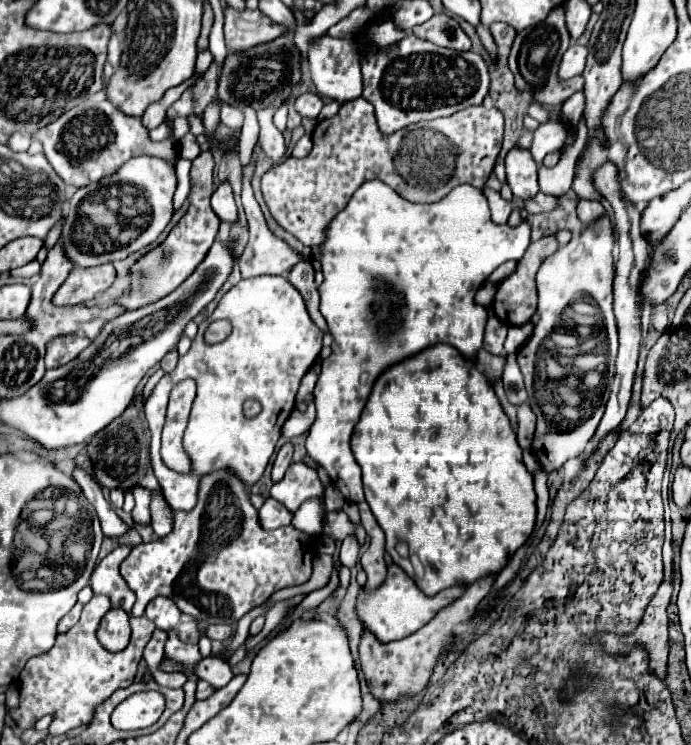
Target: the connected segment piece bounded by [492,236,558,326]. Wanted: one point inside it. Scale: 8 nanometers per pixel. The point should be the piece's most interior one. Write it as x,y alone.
515,303

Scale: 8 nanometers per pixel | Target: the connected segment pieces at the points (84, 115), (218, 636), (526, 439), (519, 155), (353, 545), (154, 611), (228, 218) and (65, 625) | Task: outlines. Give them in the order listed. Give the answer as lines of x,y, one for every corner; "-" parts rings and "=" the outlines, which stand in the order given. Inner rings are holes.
86,100
72,110
64,112
56,122
48,124
46,128
38,130
32,138
40,140
44,144
44,154
56,174
74,188
84,188
88,184
94,184
106,176
112,176
118,172
126,160
132,156
156,156
166,160
168,164
176,166
178,152
176,142
166,138
162,142
154,142
148,136
148,130
142,124
142,118
126,116
124,112
118,112
110,100
=
220,624
220,626
208,626
208,628
206,628
206,636
212,638
212,640
224,642
224,640
228,640
228,638
232,636
232,628
226,626
226,624
=
522,404
518,408
518,444
526,450
530,448
530,440
534,440
534,428
536,428
536,416
528,404
=
514,146
506,154
506,182
520,200
538,194
538,164
530,156
530,150
=
354,534
346,536
346,538
342,540
342,546
340,546
340,562
342,562
346,568
352,568
352,566
358,562
358,550
360,550
360,546
358,546
356,536
354,536
=
158,596
154,598
148,608
146,608
146,618
152,620
156,624
156,628
160,630
174,630
178,624
180,624
180,618
182,618
182,612
178,612
178,606
170,600
170,598
164,598
164,596
=
224,180
216,192
212,194
212,200
210,200
216,216
222,220
222,222
230,222
234,224
238,220
238,206
234,202
234,194
232,194
232,186
228,180
=
78,602
62,620
60,620
60,624
58,624
58,632
66,632
66,630
70,630
76,622
78,622
78,618
80,618
80,610
82,610
82,604

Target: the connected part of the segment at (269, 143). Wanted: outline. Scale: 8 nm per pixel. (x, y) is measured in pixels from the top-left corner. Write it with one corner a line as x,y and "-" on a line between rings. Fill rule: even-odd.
262,108
258,110
258,122
260,122
260,148
266,156
270,156
274,162
280,162
286,154
286,142
282,132
274,124
274,108

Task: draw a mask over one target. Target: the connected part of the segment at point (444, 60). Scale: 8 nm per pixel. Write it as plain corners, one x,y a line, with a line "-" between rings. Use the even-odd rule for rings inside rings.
414,34
388,46
384,52
378,52
378,48
364,38
356,40
356,48
362,56
362,96
374,106
378,126
384,134
392,134
414,122
450,116
462,108
482,104
488,94
488,66
484,58
472,50
454,52
420,40

